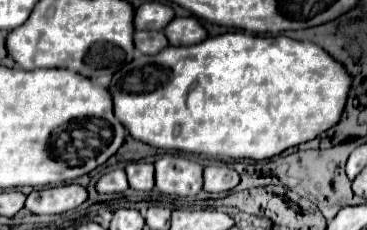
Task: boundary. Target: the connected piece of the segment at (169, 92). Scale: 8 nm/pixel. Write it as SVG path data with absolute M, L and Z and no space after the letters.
M235 31L235 33L223 33L223 35L207 37L205 41L197 43L197 45L165 47L157 55L139 55L139 57L135 57L131 63L123 65L121 69L117 69L113 73L113 79L109 83L109 95L113 99L115 117L119 119L119 123L123 123L123 127L129 131L129 135L135 141L141 141L141 143L157 147L157 149L177 149L177 151L183 151L183 153L207 155L207 157L217 157L217 159L225 157L225 159L255 159L255 161L259 161L259 159L275 157L281 151L285 151L289 147L295 147L299 143L311 141L319 133L323 133L329 127L333 127L339 121L339 117L341 117L341 111L345 107L345 97L347 97L349 87L351 87L351 79L349 79L347 71L343 69L343 65L337 63L331 55L327 55L315 43L295 41L295 39L289 39L285 35L277 35L277 37L257 37L255 35L253 37L253 35Z

